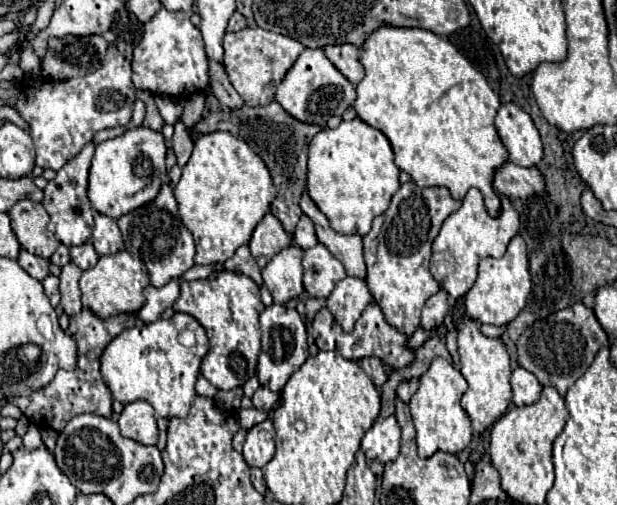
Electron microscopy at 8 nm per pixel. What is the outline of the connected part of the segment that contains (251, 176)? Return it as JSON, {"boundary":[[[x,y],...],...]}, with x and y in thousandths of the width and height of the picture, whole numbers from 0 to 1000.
{"boundary":[[[339,261],[339,269],[326,269],[316,281],[306,321],[297,329],[297,349],[290,364],[284,368],[284,392],[290,404],[293,440],[313,463],[319,487],[316,523],[361,523],[365,515],[371,515],[391,483],[404,479],[410,451],[433,424],[442,388],[446,372],[436,337],[429,333],[426,317],[394,277],[374,269],[371,261]]]}

